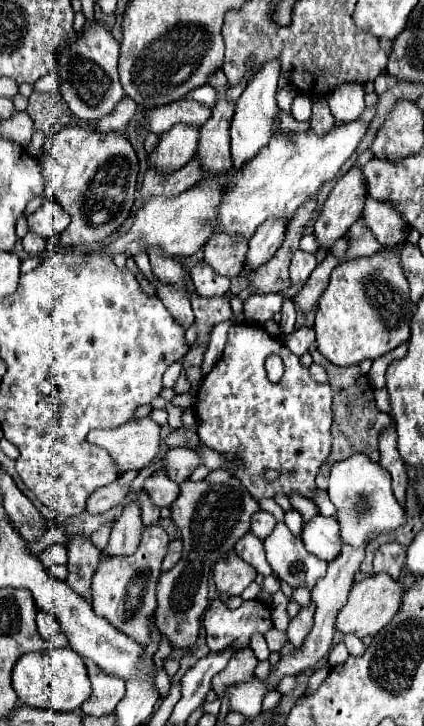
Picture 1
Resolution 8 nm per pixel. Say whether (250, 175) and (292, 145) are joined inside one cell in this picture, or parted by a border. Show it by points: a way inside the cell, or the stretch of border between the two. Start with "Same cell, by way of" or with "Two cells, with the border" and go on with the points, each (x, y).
Same cell, by way of (273, 164)

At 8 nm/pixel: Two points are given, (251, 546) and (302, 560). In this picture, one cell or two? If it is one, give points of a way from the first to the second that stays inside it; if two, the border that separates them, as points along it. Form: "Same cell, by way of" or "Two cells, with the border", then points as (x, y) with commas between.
Two cells, with the border (263, 540), (265, 554), (268, 563), (272, 568), (273, 573)

